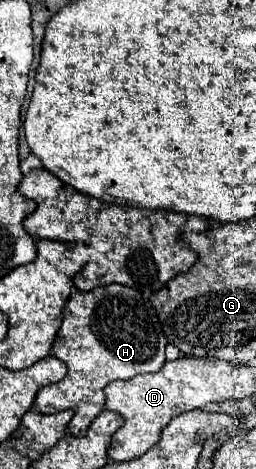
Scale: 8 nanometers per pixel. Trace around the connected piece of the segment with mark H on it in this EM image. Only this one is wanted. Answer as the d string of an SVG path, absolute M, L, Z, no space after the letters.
M109 284L107 288L101 286L91 292L75 292L63 308L63 324L53 344L53 354L67 364L67 376L57 384L43 386L35 396L33 408L43 414L55 414L73 408L75 414L67 428L73 436L83 436L93 418L103 410L103 388L113 380L129 380L139 374L161 370L165 364L165 346L167 340L157 320L155 308L143 300L137 290L123 284Z

